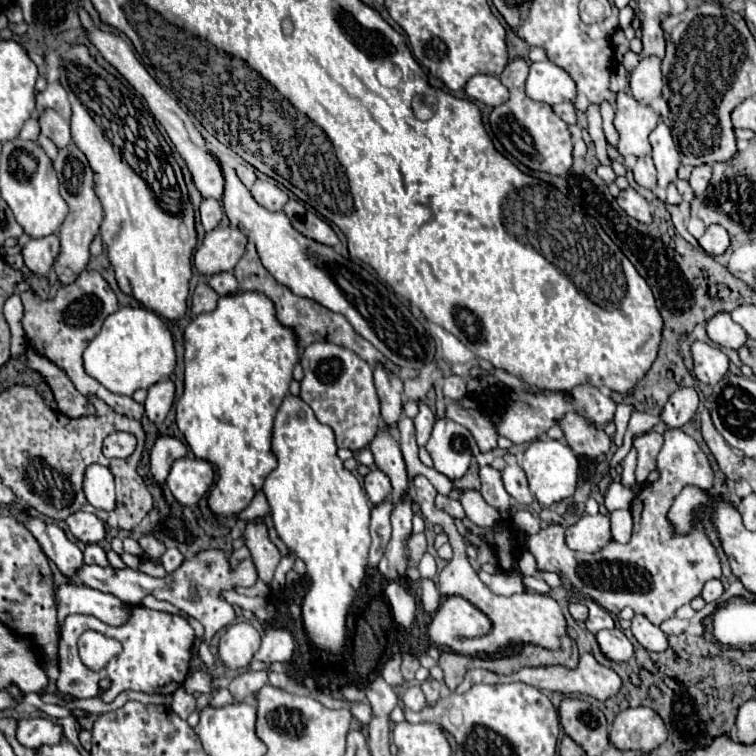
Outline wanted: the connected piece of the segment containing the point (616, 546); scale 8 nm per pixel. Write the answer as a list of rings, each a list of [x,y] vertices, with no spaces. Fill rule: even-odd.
[[[668,429],[664,433],[664,447],[658,455],[658,471],[660,479],[644,485],[634,497],[634,529],[632,539],[626,545],[610,541],[598,553],[572,551],[564,543],[564,527],[548,525],[540,533],[528,537],[528,551],[536,557],[538,569],[560,571],[568,577],[574,593],[594,599],[614,615],[624,607],[632,607],[634,613],[642,613],[654,625],[670,619],[678,607],[700,595],[708,579],[720,579],[721,561],[704,529],[706,505],[702,503],[694,509],[692,531],[688,533],[678,533],[668,519],[668,511],[684,487],[698,487],[704,493],[710,493],[714,473],[706,455],[690,435],[682,433],[682,429]]]

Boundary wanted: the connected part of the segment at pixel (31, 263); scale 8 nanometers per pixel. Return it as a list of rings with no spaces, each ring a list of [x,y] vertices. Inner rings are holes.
[[[50,235],[50,237],[46,237],[46,239],[34,239],[34,241],[30,241],[30,243],[22,249],[22,257],[24,257],[26,267],[28,267],[34,275],[44,277],[44,275],[50,273],[58,251],[60,251],[58,237],[56,237],[56,235]]]

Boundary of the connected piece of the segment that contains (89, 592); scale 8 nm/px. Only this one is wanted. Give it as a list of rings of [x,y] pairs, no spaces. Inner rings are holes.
[[[74,581],[56,585],[54,597],[58,605],[58,627],[68,615],[74,613],[94,615],[108,625],[122,625],[128,619],[128,611],[118,597],[90,589],[86,585],[78,585]]]

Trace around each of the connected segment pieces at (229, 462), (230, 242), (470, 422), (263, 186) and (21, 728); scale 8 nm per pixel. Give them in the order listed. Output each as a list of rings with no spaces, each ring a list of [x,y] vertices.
[[[236,293],[236,295],[226,295],[226,297],[220,297],[218,299],[218,307],[212,311],[212,313],[202,313],[198,317],[192,319],[192,323],[186,327],[184,331],[184,363],[186,363],[186,381],[184,381],[184,395],[180,397],[178,405],[176,405],[176,425],[180,429],[180,433],[184,435],[186,443],[190,445],[192,453],[198,457],[198,459],[204,459],[208,463],[212,463],[212,467],[216,469],[218,477],[216,477],[216,483],[208,495],[208,509],[210,513],[216,517],[216,519],[228,519],[228,517],[234,517],[236,513],[244,511],[250,501],[254,499],[254,495],[262,489],[264,485],[264,479],[272,473],[272,469],[276,469],[276,457],[272,455],[270,451],[270,437],[272,437],[272,423],[274,423],[274,415],[278,411],[278,405],[280,405],[280,399],[284,399],[284,395],[288,393],[288,385],[292,381],[292,369],[294,365],[300,361],[300,355],[298,355],[298,345],[294,343],[294,333],[292,331],[286,331],[286,327],[282,327],[278,321],[276,321],[276,313],[274,313],[274,305],[270,303],[270,299],[266,299],[264,295],[258,295],[258,293]]]
[[[216,227],[204,235],[204,241],[194,253],[194,267],[204,277],[232,271],[244,255],[246,237],[236,227]]]
[[[446,401],[446,417],[464,425],[476,439],[480,451],[490,451],[496,447],[496,429],[494,425],[476,409],[462,407],[458,401]]]
[[[258,179],[252,185],[252,197],[268,211],[282,211],[282,207],[288,201],[288,195],[282,189],[278,189],[274,183],[264,179]]]
[[[34,717],[34,719],[20,719],[16,739],[20,745],[30,749],[40,749],[44,745],[56,745],[62,741],[62,727],[48,719],[48,717]]]

